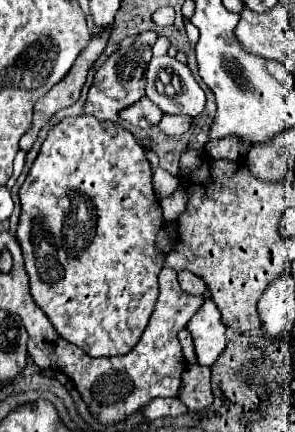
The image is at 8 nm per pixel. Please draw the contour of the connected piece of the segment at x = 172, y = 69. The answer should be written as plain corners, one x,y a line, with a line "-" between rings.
163,56
163,58
151,58
147,66
147,98
153,100
165,114
187,114
187,116
201,116
205,110
205,92
195,82
191,70
187,64
177,62
175,58

